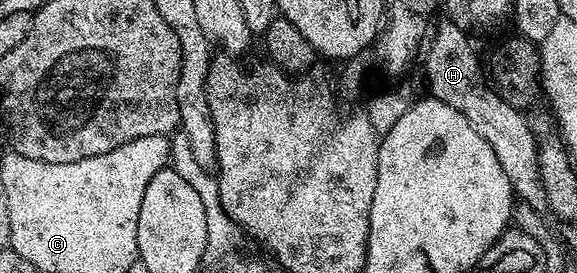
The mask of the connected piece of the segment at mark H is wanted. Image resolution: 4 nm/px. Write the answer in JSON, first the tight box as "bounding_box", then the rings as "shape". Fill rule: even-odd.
{"bounding_box":[423,18,547,213],"shape":[[[445,18],[435,32],[436,28],[432,33],[433,41],[431,36],[423,52],[425,76],[429,79],[428,95],[439,102],[447,102],[451,110],[459,110],[459,114],[463,114],[463,118],[467,118],[467,122],[471,122],[471,126],[483,134],[491,150],[495,150],[495,158],[499,158],[499,166],[503,166],[503,174],[507,174],[516,199],[529,203],[535,211],[544,213],[547,205],[539,174],[539,141],[534,125],[525,121],[526,113],[522,109],[511,106],[497,93],[483,71],[482,57],[480,60],[476,50],[469,45],[470,37],[465,30]]]}

